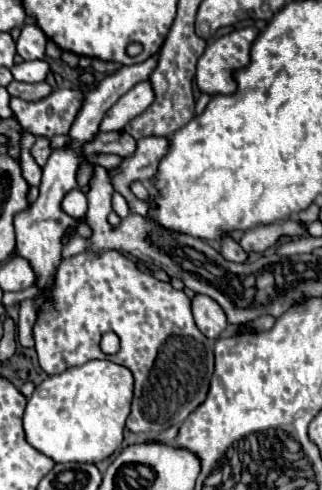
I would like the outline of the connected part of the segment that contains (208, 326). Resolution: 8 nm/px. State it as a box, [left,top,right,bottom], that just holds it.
[191,295,227,339]

